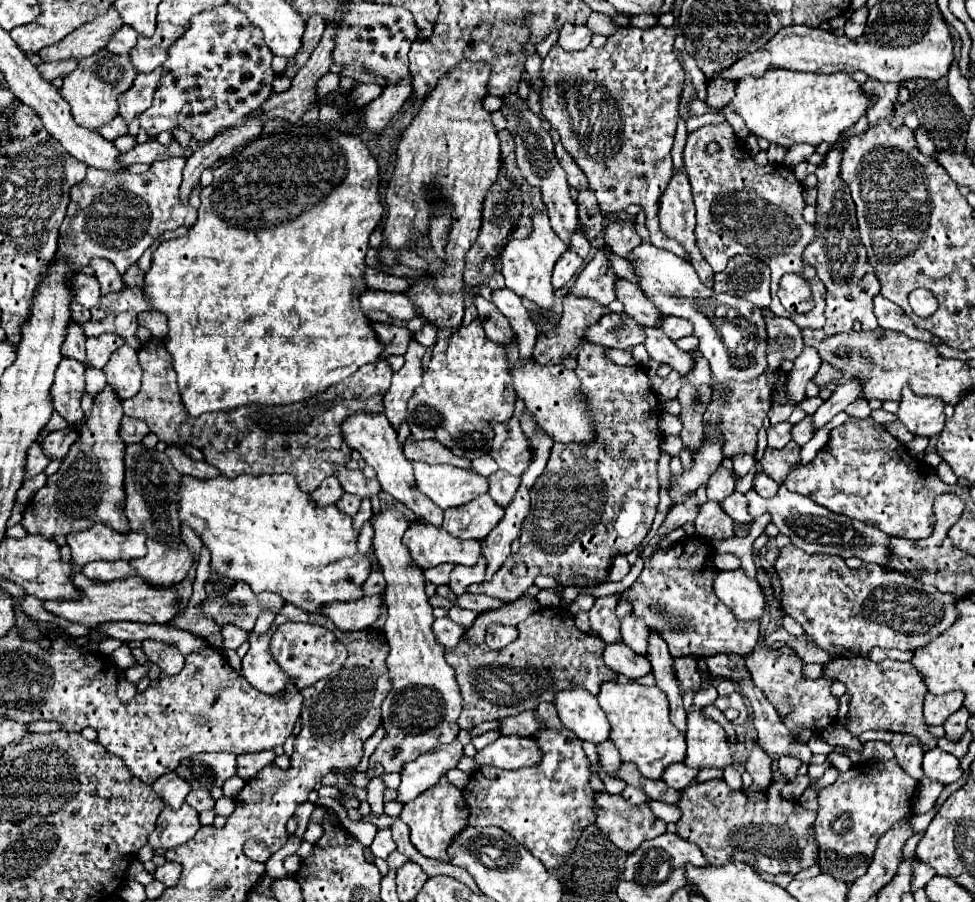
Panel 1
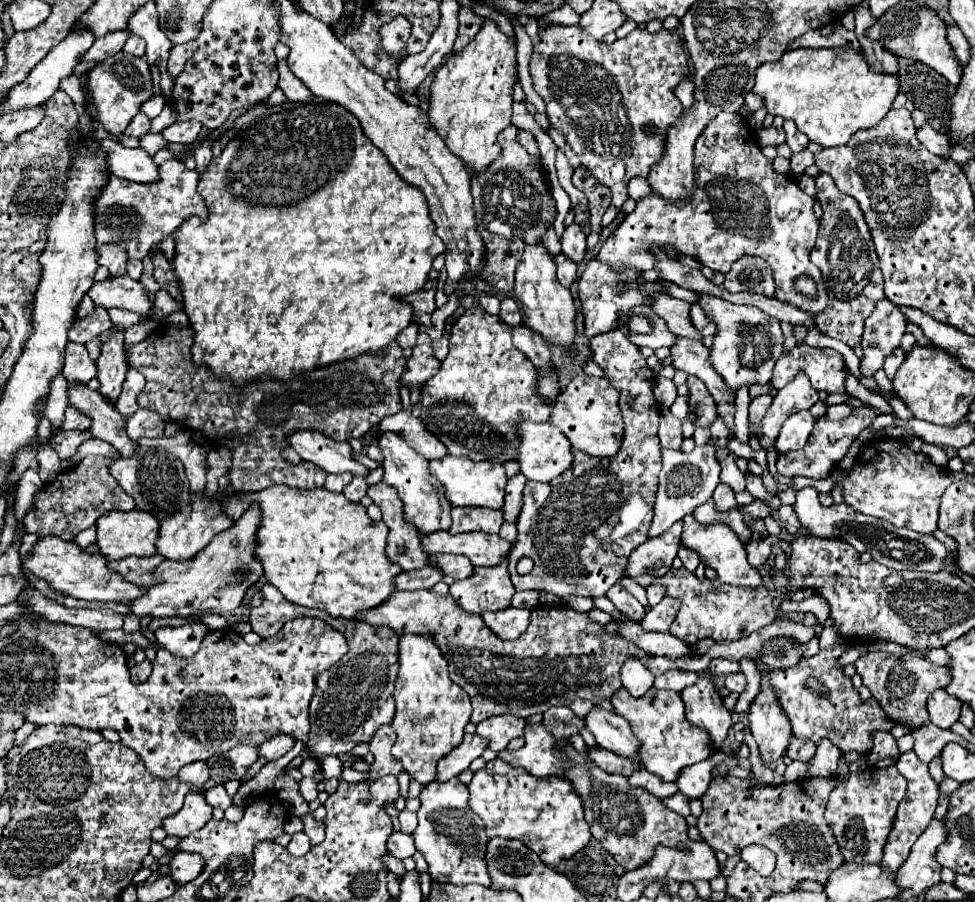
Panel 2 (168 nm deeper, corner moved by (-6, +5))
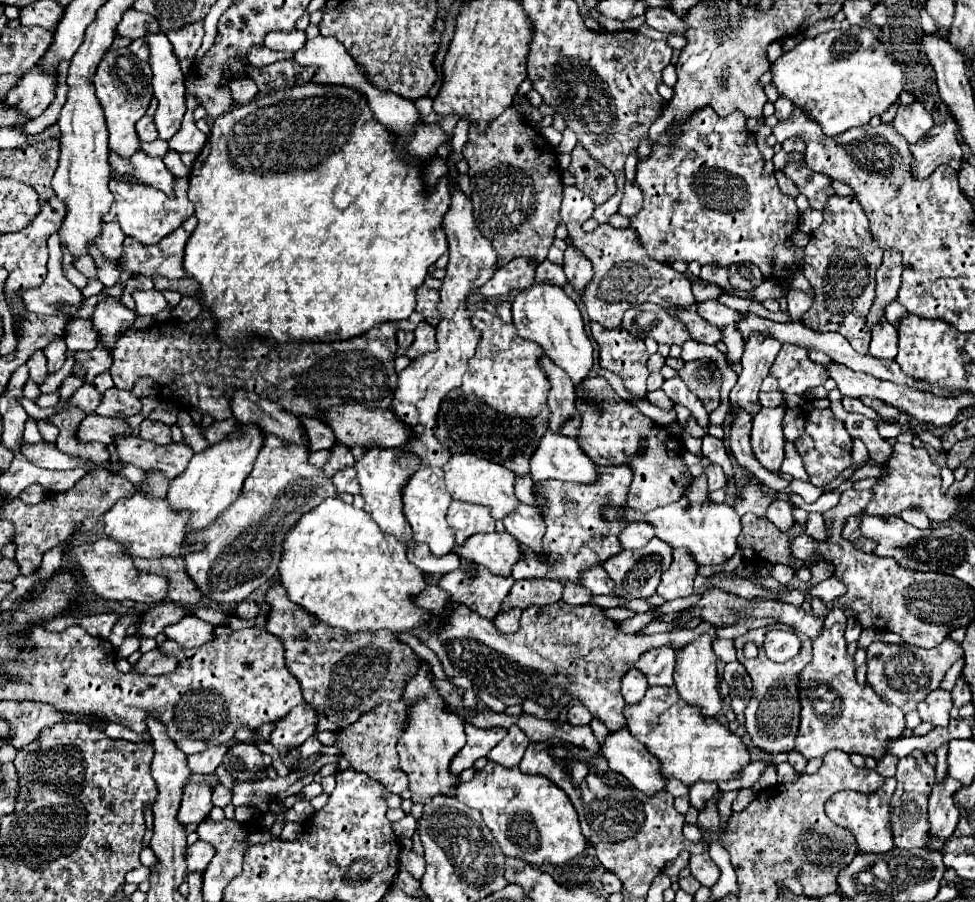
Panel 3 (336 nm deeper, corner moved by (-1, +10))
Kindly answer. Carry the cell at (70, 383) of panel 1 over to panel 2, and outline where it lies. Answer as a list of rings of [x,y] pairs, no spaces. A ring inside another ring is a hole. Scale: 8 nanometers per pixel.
[[[68,387],[68,403],[74,403],[80,411],[86,411],[94,419],[90,433],[98,439],[108,441],[120,453],[120,457],[132,457],[138,449],[138,443],[126,435],[126,419],[104,401],[98,393],[92,393],[88,387]]]

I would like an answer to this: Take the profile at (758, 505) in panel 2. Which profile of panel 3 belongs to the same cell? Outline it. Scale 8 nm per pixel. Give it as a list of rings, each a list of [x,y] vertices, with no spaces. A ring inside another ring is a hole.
[[[775,500],[773,506],[769,506],[767,514],[765,514],[777,528],[781,530],[787,530],[791,524],[793,524],[793,516],[791,516],[791,508],[787,502],[783,500]]]

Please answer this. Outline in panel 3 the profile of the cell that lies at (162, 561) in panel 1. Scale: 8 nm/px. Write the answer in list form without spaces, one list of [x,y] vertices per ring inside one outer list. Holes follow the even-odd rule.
[[[241,426],[241,430],[231,434],[227,440],[209,446],[201,454],[195,454],[189,460],[187,468],[177,478],[173,478],[167,492],[167,504],[175,512],[189,512],[187,534],[203,530],[205,526],[215,522],[239,498],[243,482],[251,474],[261,446],[263,432],[255,426]]]

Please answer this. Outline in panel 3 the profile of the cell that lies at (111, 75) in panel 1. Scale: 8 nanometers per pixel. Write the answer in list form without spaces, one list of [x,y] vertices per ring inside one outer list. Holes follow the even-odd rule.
[[[129,48],[111,50],[99,62],[97,72],[93,76],[93,84],[97,90],[97,98],[105,110],[105,122],[107,122],[107,130],[109,130],[109,148],[127,158],[139,148],[135,122],[145,114],[145,110],[153,98],[149,64],[139,60],[135,54],[131,54]]]

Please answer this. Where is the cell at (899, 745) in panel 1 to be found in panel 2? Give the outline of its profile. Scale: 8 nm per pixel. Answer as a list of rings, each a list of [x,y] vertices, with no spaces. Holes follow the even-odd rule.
[[[914,751],[904,753],[898,763],[896,763],[900,775],[908,781],[908,791],[906,797],[902,799],[902,803],[898,805],[898,815],[894,819],[894,827],[890,831],[888,843],[884,847],[884,859],[882,863],[886,863],[886,867],[890,867],[890,871],[898,871],[898,867],[906,861],[910,847],[914,845],[914,841],[922,835],[922,831],[928,827],[928,823],[934,817],[934,809],[936,809],[936,799],[940,795],[938,791],[938,783],[932,779],[932,775],[928,773],[928,765],[922,763]]]

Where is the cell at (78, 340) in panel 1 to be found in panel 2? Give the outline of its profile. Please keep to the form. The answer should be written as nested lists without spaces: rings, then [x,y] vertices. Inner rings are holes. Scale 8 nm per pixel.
[[[68,343],[62,373],[66,375],[68,385],[86,385],[98,375],[98,367],[96,361],[88,357],[88,351],[82,343]]]

